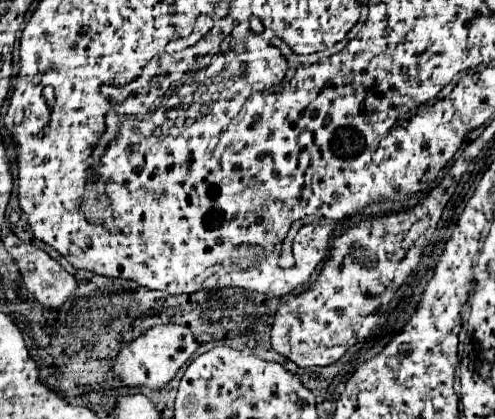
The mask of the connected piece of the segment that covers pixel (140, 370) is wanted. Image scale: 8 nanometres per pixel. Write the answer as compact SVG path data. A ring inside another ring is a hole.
M172 323L157 325L119 351L119 357L113 363L113 371L115 371L115 377L123 381L123 385L137 385L145 381L167 383L177 373L177 369L193 355L197 347L199 343L191 335L189 328Z

